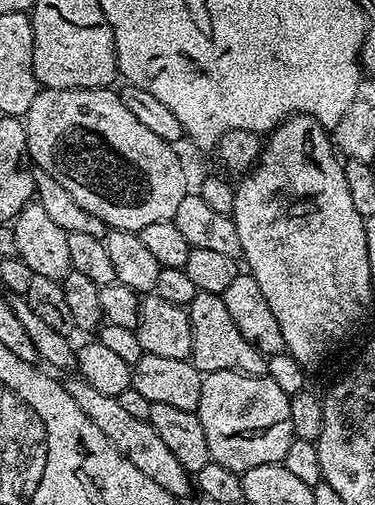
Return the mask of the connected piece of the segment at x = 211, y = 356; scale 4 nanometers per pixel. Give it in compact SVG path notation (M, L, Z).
M198 292L194 300L186 307L190 316L190 332L192 333L192 357L193 366L200 371L201 375L213 374L214 372L242 372L243 374L267 375L268 358L242 332L238 332L238 324L230 317L223 297L214 292Z

